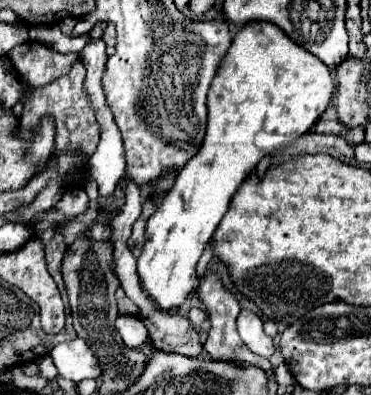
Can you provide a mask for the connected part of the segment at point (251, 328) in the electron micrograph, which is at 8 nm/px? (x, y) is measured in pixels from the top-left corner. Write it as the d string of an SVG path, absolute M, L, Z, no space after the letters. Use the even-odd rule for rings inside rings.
M241 309L237 317L237 329L243 343L261 357L273 355L273 339L263 331L263 321L249 309Z

